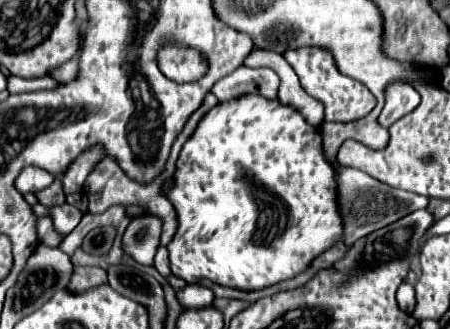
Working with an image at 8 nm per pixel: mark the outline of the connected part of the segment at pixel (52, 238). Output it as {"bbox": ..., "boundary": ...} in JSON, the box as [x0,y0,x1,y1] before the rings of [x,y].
{"bbox":[37,214,63,246],"boundary":[[[49,214],[37,218],[37,236],[39,236],[39,242],[47,244],[47,246],[59,246],[63,236],[59,236],[57,231],[53,230],[53,220]]]}

